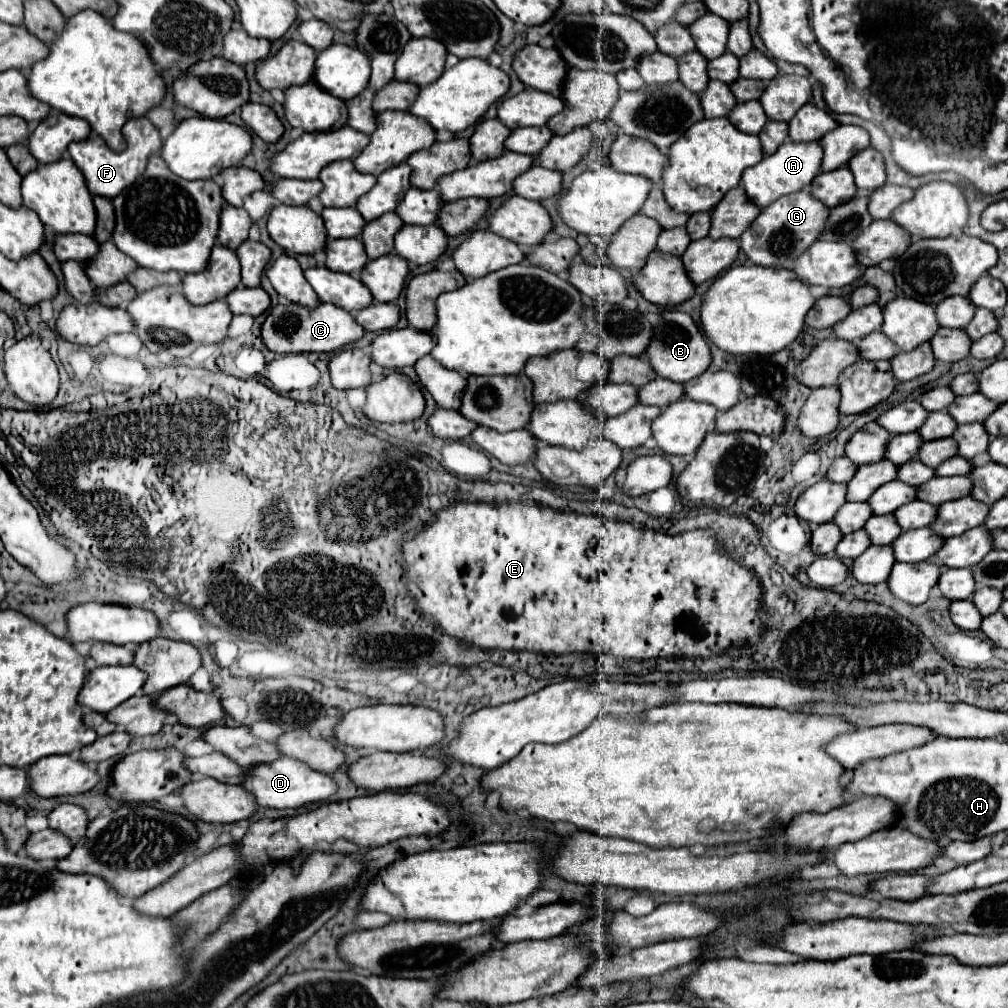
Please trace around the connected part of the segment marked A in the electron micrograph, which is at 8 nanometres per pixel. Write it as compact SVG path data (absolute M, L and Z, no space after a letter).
M786 141L778 147L776 153L764 155L764 159L758 165L748 167L742 173L742 187L746 195L754 201L754 205L764 209L770 203L774 203L778 197L796 193L802 187L810 185L810 181L820 173L820 163L822 163L822 147L816 141L810 141L810 143Z

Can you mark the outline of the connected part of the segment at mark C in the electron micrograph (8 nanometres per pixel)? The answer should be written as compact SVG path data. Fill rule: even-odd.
M278 303L276 307L270 309L266 321L262 323L262 341L266 349L274 353L306 353L306 351L328 353L340 349L346 343L358 341L362 335L364 329L354 321L354 317L332 303L320 303L314 309L298 303Z

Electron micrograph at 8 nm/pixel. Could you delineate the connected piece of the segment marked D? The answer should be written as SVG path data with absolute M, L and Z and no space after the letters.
M280 757L274 763L252 767L242 787L254 793L260 807L274 807L274 809L296 809L308 803L326 801L338 791L338 785L330 775L314 771L308 765L302 765L302 761L294 761L292 757Z

